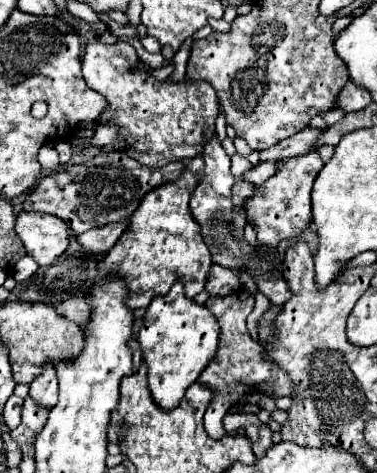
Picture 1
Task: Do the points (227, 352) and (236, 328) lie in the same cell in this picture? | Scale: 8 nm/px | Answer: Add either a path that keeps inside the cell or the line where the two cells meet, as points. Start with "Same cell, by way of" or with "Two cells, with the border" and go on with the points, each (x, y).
Same cell, by way of (234, 341)

